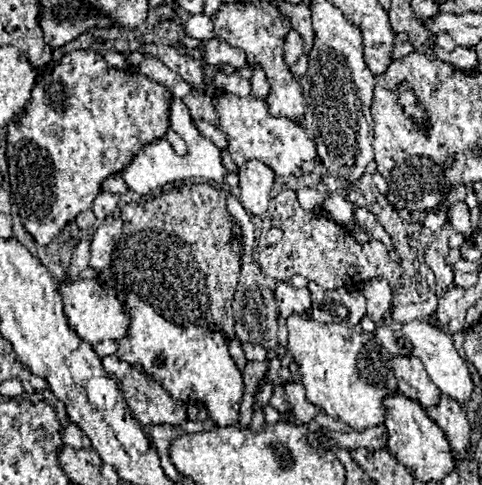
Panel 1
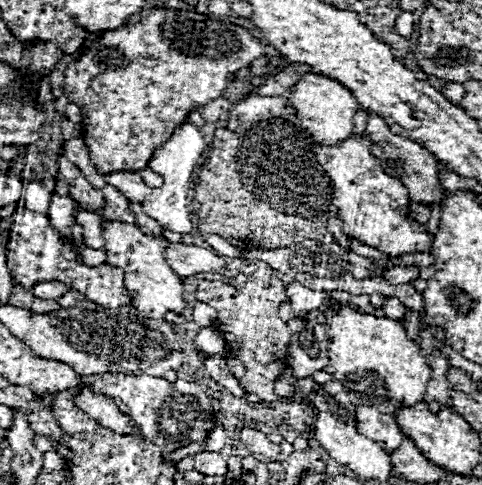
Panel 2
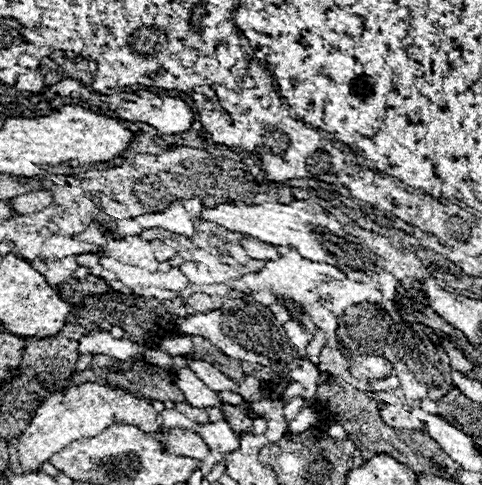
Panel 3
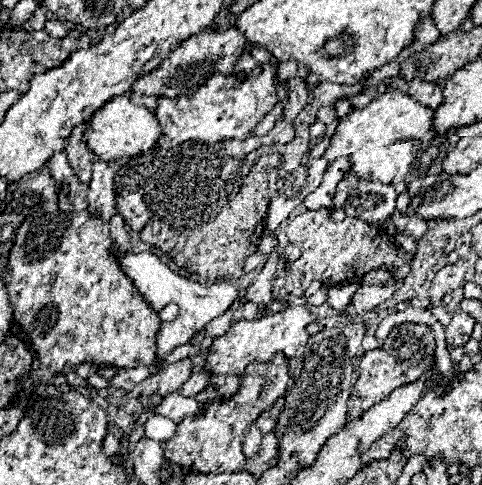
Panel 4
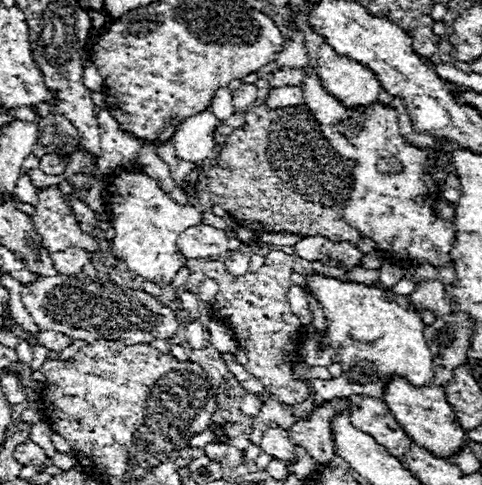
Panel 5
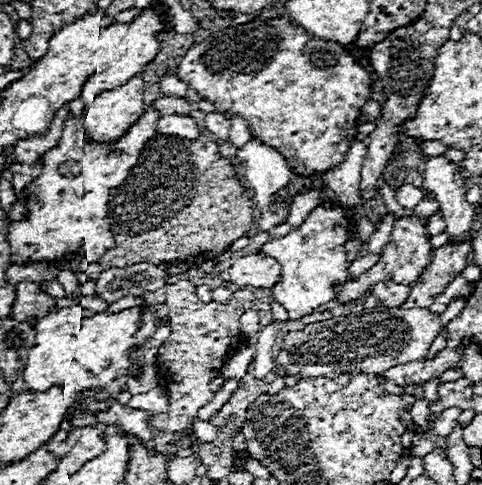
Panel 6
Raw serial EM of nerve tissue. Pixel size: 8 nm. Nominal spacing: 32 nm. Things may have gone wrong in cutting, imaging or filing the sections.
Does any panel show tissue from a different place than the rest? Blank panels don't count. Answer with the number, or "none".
3

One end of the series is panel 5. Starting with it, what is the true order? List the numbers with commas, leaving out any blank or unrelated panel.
5, 6, 1, 2, 4

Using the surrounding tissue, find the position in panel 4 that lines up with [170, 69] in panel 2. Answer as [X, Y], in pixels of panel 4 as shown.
[69, 267]

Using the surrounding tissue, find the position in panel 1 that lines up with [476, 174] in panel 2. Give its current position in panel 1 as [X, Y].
[157, 466]

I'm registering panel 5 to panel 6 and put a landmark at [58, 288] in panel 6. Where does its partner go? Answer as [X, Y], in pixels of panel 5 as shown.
[401, 285]

